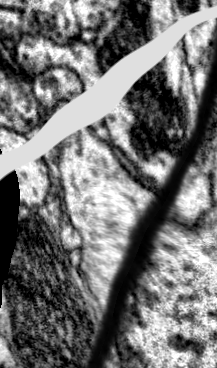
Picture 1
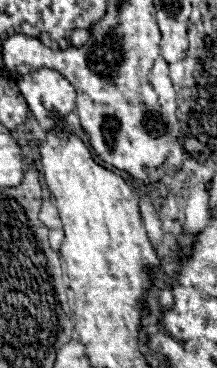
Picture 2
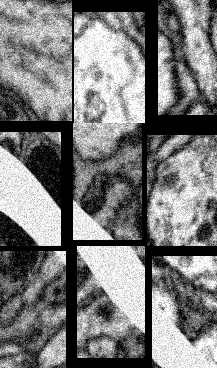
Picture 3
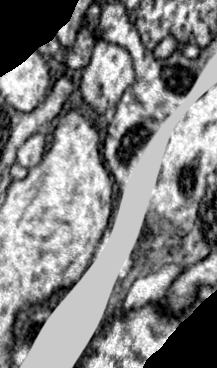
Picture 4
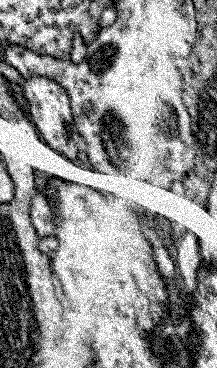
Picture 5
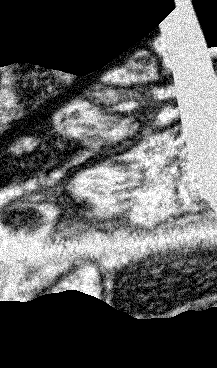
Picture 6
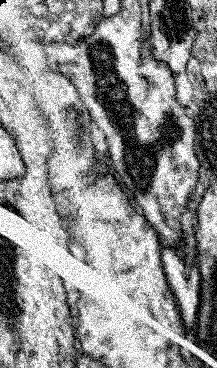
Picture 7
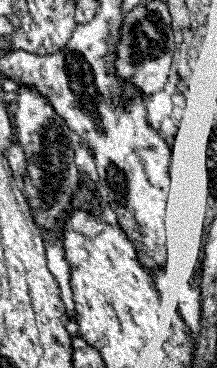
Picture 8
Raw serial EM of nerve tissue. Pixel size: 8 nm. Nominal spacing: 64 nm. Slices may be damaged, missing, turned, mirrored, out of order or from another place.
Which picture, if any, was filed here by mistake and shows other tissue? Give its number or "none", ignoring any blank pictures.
3

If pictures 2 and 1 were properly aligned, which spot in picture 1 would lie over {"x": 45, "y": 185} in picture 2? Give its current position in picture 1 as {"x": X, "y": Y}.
{"x": 66, "y": 201}

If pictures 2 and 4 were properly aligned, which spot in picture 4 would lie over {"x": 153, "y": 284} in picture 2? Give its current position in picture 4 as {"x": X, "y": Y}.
{"x": 62, "y": 278}

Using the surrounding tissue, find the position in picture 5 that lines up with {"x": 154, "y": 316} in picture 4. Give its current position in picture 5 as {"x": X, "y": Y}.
{"x": 212, "y": 259}

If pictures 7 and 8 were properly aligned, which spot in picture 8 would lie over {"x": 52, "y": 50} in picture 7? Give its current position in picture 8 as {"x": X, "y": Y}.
{"x": 34, "y": 59}

